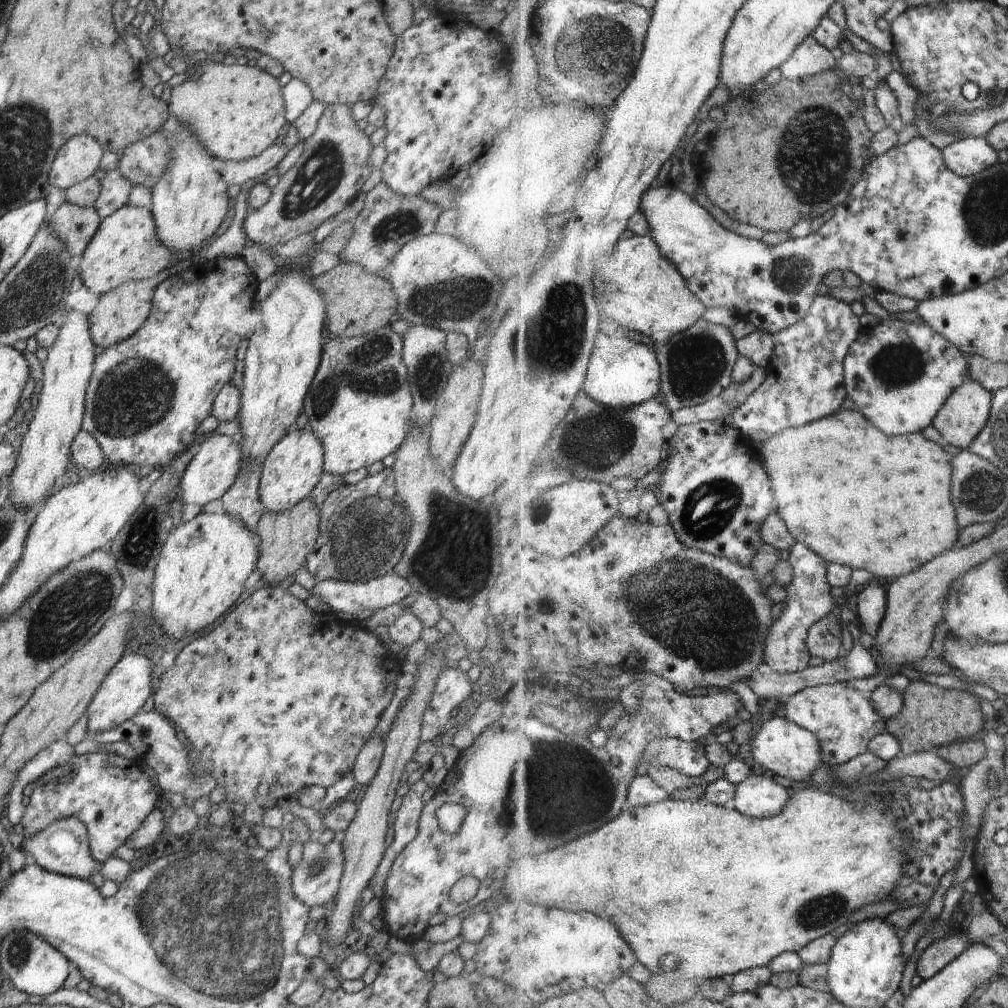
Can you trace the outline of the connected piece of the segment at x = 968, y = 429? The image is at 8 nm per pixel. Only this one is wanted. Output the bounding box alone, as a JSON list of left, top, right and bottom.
[933,380,996,449]

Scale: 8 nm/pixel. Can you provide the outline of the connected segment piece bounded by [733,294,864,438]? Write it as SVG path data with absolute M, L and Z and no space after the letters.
M830 294L818 296L818 298L814 300L814 306L802 316L802 322L798 322L798 324L794 324L794 326L775 334L776 352L774 353L774 358L771 362L772 366L770 366L770 370L775 374L769 375L766 382L764 382L764 384L762 384L762 386L760 386L760 388L756 390L756 392L752 394L742 406L738 407L739 409L733 414L733 425L737 429L740 429L748 438L754 437L758 432L766 432L769 433L770 436L774 436L792 427L806 426L818 420L821 421L822 419L832 416L832 414L836 414L838 411L842 410L842 404L846 402L846 398L848 398L849 395L848 387L846 386L845 360L846 357L849 356L850 350L853 349L854 342L861 337L863 329L864 327L862 326L862 322L860 322L860 317L856 315L854 310L852 310L851 304L837 300Z

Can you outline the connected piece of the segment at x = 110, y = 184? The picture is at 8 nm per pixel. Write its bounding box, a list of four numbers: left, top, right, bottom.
[93,170,134,219]

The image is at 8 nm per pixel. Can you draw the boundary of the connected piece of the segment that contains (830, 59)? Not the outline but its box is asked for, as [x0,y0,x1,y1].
[781,35,839,81]

